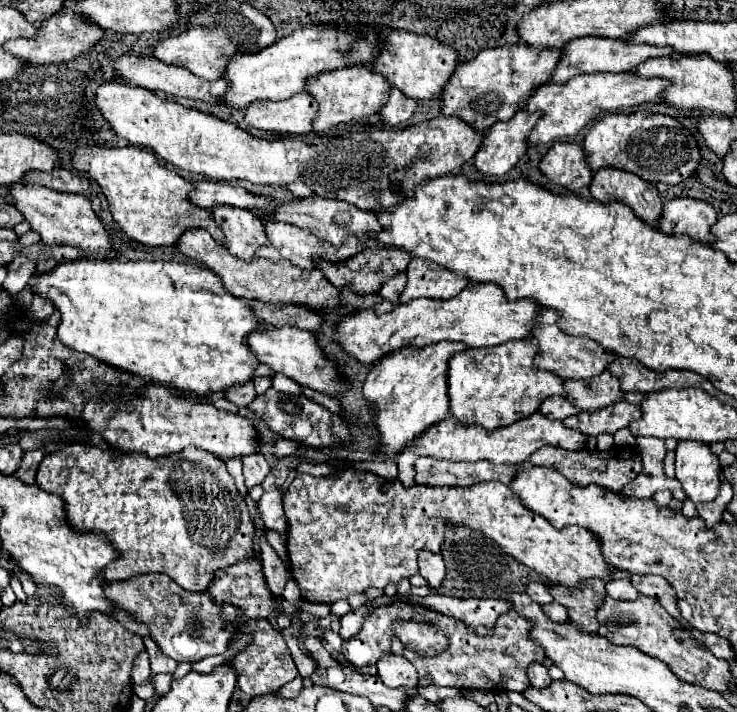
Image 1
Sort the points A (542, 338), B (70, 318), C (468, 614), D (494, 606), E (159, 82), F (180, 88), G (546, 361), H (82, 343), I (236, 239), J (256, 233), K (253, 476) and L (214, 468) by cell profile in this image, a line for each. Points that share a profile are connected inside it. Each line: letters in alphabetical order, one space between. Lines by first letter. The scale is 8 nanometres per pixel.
A G
B H
C D
E F
I J
K
L

